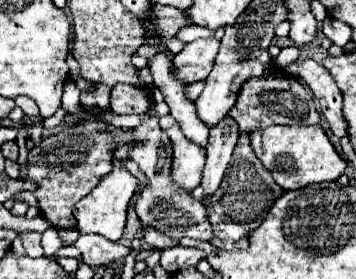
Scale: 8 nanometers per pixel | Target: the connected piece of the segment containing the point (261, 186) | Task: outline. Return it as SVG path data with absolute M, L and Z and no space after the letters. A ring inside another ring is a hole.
M239 135L229 169L231 171L225 175L225 181L221 181L221 189L217 189L217 193L213 195L213 205L207 209L209 221L217 231L217 235L213 235L209 243L219 249L247 249L251 229L261 223L261 219L267 215L269 207L279 197L279 193L283 193L283 189L273 181L271 173L265 171L261 161L255 157L249 145L249 135ZM235 169L249 169L249 173L241 173Z

